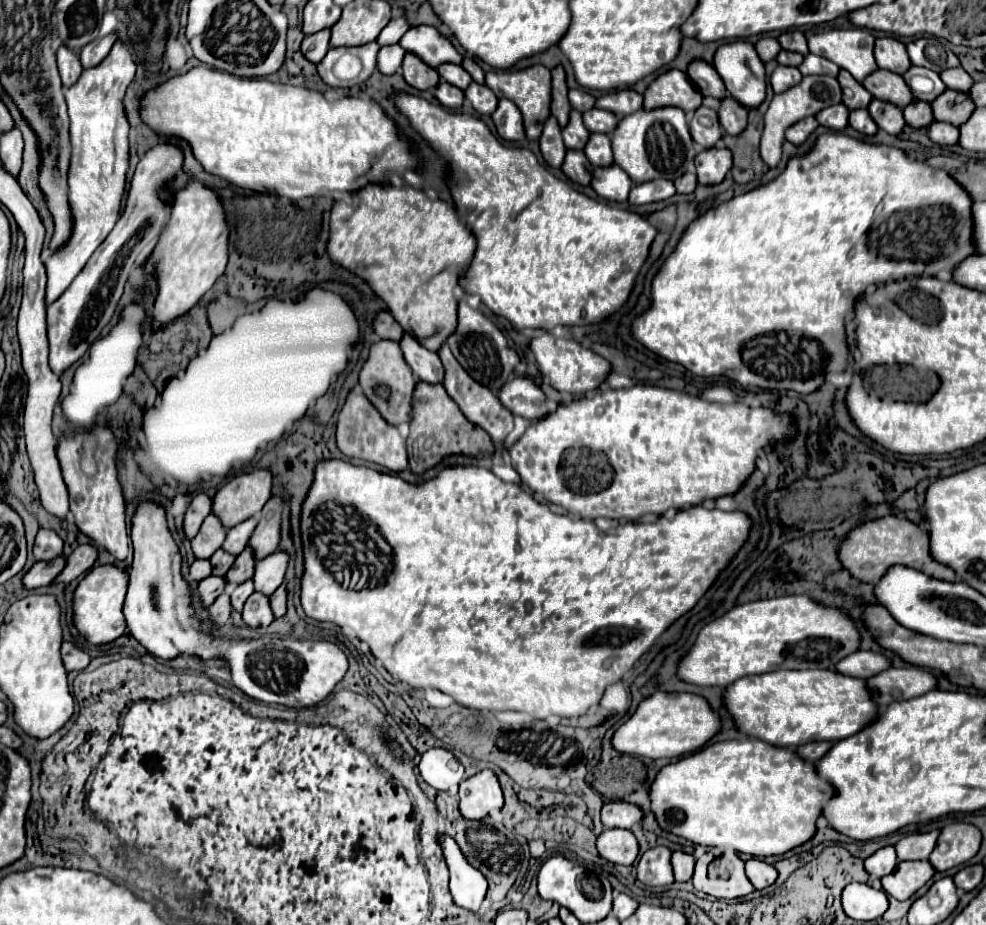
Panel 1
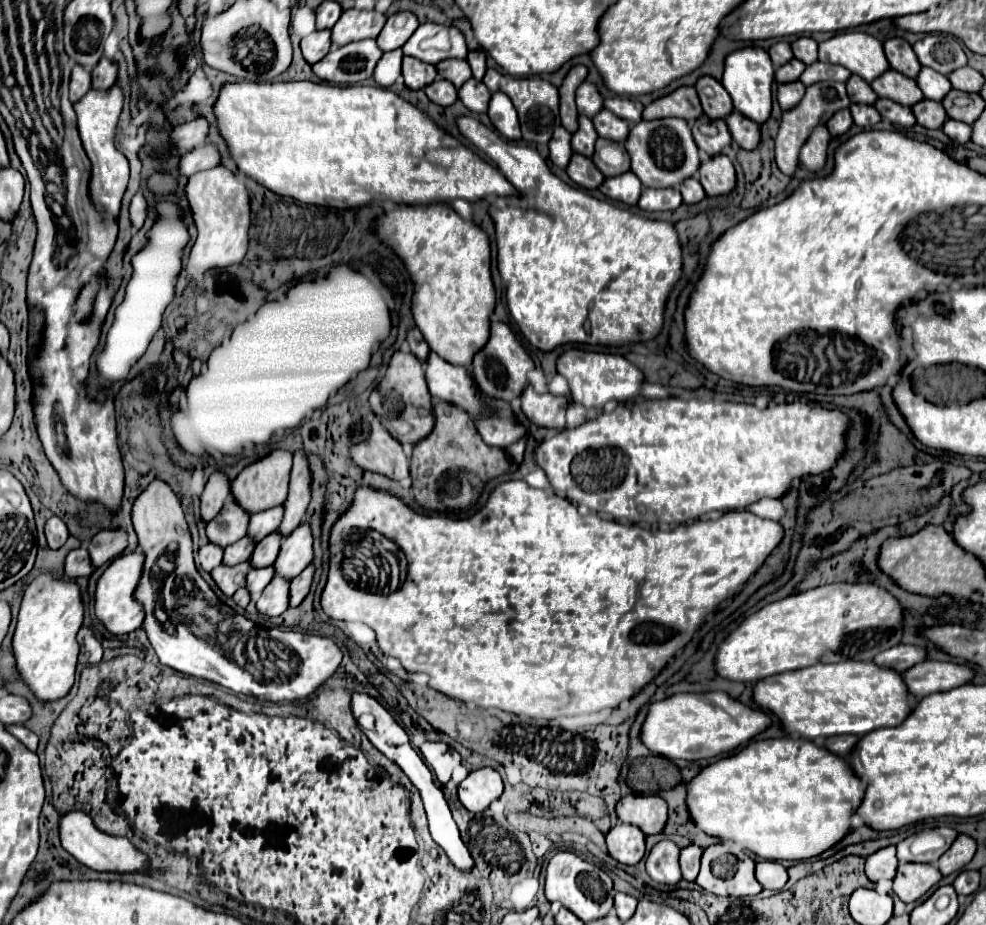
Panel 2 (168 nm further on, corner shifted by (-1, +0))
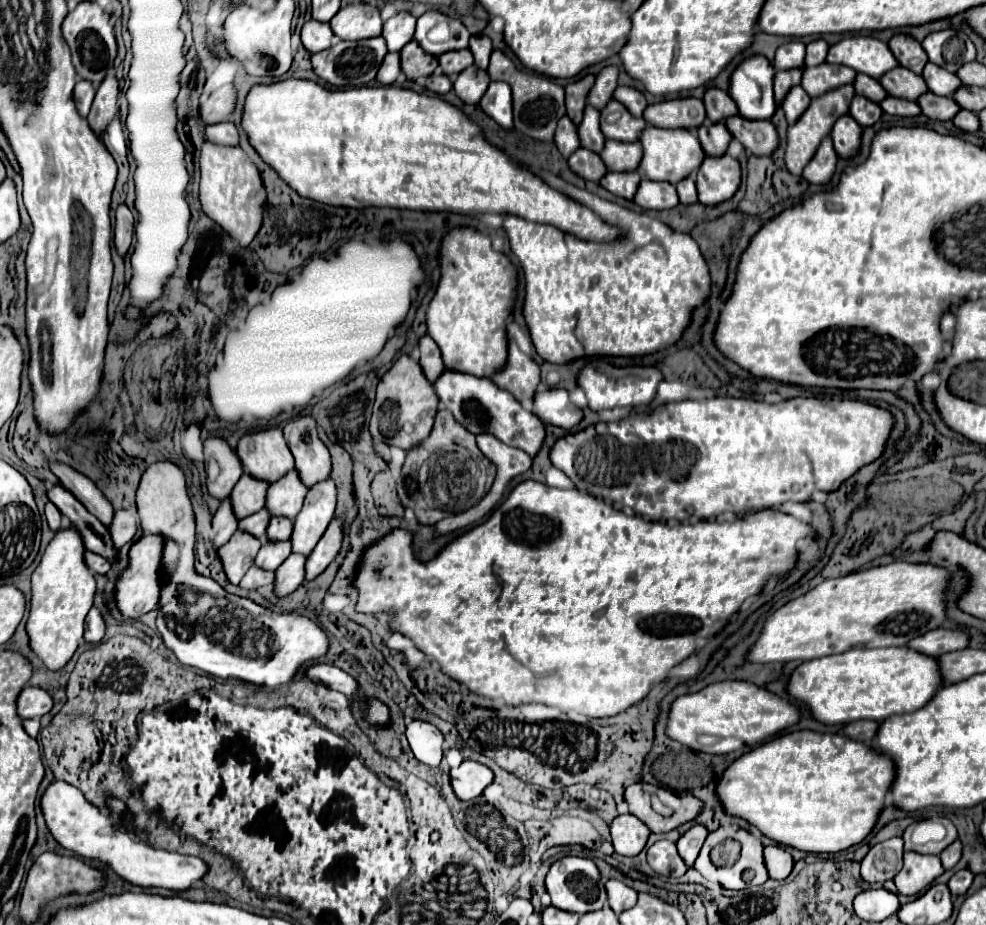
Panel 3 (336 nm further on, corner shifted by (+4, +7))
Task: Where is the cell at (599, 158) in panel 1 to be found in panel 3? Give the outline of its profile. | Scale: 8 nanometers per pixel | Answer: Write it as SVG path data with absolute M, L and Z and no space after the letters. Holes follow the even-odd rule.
M606 140L600 158L604 160L608 170L616 170L616 172L638 170L638 162L642 158L642 146L638 142Z

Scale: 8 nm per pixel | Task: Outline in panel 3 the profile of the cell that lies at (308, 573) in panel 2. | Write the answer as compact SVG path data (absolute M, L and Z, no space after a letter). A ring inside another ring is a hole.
M332 520L330 526L326 528L324 536L316 544L316 548L312 550L312 554L308 554L308 558L306 558L306 566L304 566L306 578L304 580L314 580L320 572L324 572L324 568L338 554L340 540L342 540L342 520Z

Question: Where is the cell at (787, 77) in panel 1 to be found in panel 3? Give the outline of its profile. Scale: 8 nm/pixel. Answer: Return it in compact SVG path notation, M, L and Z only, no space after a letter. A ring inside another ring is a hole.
M792 86L792 90L788 90L788 94L784 96L784 102L782 102L782 110L786 114L788 124L794 124L798 120L798 116L806 110L808 104L810 104L810 96L804 92L804 88Z

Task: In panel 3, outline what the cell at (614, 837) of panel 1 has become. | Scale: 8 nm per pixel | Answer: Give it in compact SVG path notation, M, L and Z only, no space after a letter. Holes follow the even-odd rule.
M632 814L616 816L610 824L612 846L622 856L638 856L650 836L648 826Z

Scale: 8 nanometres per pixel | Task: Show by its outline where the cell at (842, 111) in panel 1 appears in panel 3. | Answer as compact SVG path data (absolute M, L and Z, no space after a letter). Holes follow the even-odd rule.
M844 114L836 120L830 136L832 136L834 150L838 152L838 156L848 158L854 154L854 150L860 144L860 132L862 132L862 128L854 122L854 118L850 114Z

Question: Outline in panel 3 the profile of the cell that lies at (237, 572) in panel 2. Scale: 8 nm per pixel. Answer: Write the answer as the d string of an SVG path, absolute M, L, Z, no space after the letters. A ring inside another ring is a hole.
M236 532L218 550L218 558L222 562L224 574L230 584L238 584L242 580L242 576L254 564L254 556L258 550L260 550L260 540L242 532Z

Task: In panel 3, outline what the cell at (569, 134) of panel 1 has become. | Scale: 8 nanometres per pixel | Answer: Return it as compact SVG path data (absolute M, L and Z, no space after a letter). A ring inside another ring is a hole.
M586 106L584 110L584 118L578 126L578 138L580 138L580 146L584 146L586 150L592 152L600 152L604 148L604 134L600 132L600 112L592 106Z

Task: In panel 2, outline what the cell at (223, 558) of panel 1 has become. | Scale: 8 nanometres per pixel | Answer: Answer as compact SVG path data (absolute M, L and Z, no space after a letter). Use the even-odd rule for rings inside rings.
M243 537L241 541L229 545L225 549L225 557L223 557L223 563L225 565L237 565L239 561L245 561L253 555L253 549L255 549L255 541L251 537Z

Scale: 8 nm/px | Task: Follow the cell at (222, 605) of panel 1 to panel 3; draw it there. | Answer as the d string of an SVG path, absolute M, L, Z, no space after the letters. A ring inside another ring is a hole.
M252 566L244 574L244 578L240 582L240 588L244 588L244 590L258 590L260 586L272 584L272 580L274 580L274 572L264 572L264 570L258 570L258 568Z

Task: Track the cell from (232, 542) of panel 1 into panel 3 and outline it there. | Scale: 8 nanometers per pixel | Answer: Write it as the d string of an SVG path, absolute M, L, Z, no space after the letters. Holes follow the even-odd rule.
M292 470L284 478L280 478L280 482L268 486L264 508L272 510L272 516L294 518L300 512L306 494L308 488L300 482L296 470Z

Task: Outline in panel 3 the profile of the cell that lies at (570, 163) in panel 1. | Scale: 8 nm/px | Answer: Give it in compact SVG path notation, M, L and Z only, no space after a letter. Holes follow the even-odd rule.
M578 148L570 158L568 164L572 168L572 172L576 172L580 178L584 180L592 180L598 182L604 174L606 174L606 166L602 162L602 158L586 148Z

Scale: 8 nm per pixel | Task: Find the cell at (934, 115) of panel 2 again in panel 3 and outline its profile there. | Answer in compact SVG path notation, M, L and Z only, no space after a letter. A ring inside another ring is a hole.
M932 92L922 94L916 102L922 108L922 114L932 120L952 120L960 110L960 106L952 98L936 96Z

